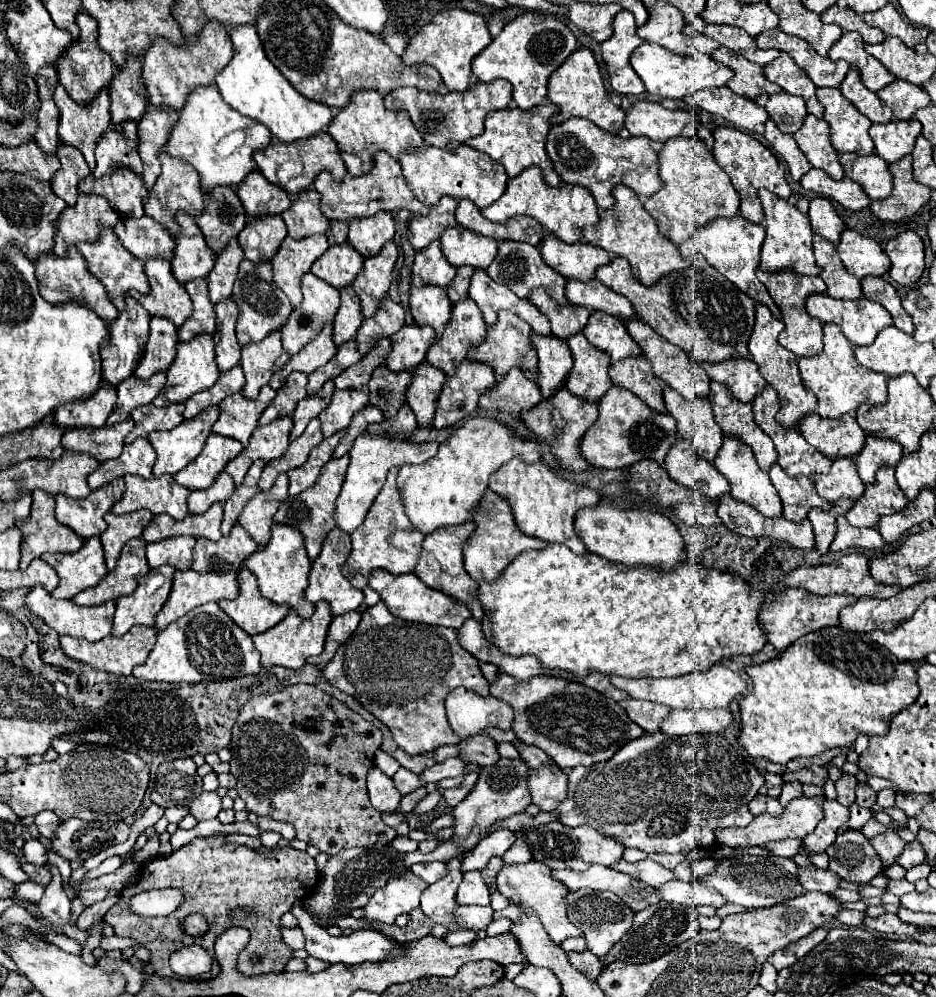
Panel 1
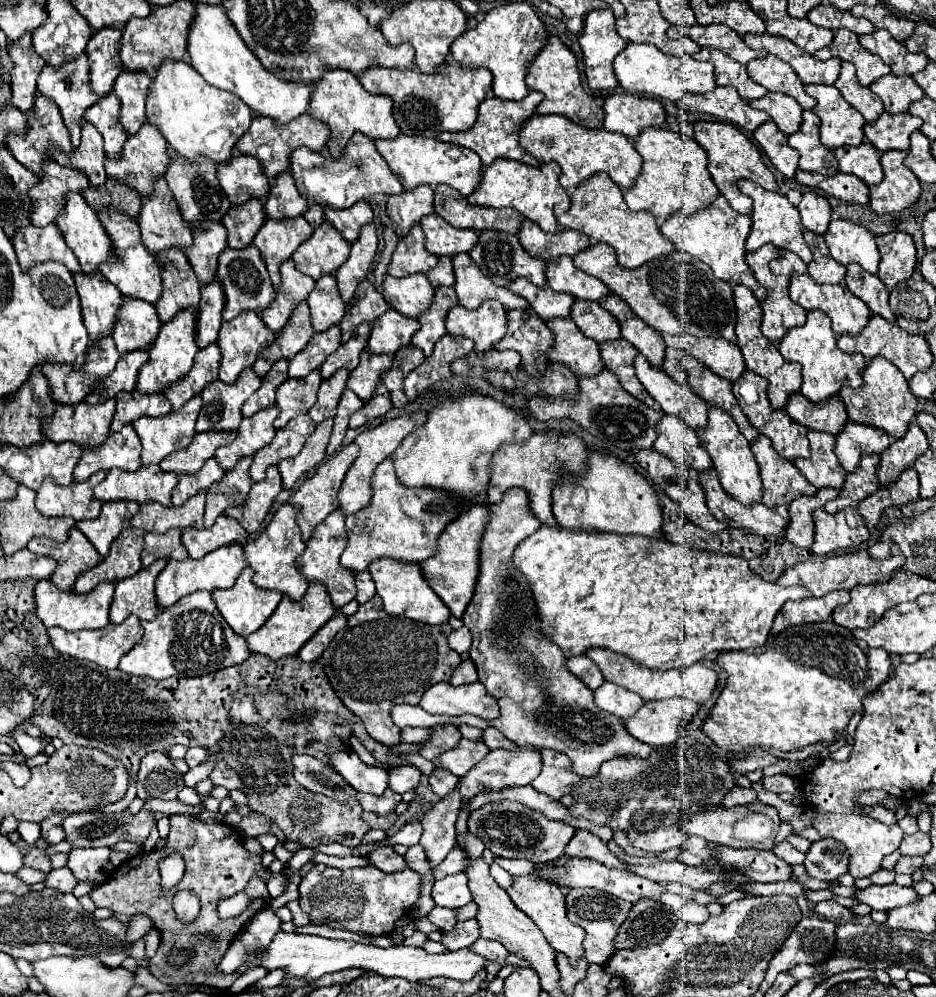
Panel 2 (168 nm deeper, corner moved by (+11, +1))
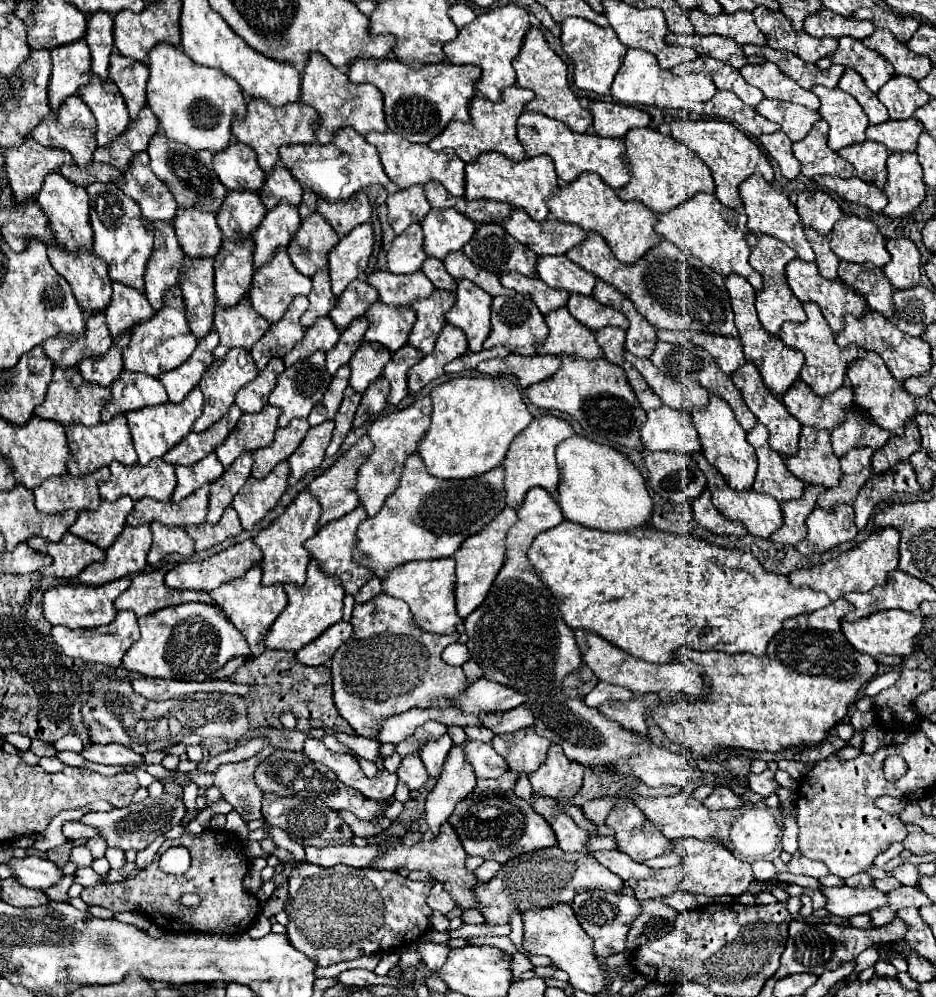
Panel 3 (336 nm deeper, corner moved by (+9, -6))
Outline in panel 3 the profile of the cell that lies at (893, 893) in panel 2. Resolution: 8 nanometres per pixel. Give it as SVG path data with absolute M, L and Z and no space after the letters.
M836 886L836 888L820 888L820 892L826 896L826 910L834 916L848 918L854 914L870 914L876 908L882 908L886 904L884 892L876 888L848 888L848 886Z

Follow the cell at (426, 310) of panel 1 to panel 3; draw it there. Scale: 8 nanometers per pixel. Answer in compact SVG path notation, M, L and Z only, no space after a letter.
M374 270L368 274L368 284L374 286L380 300L390 306L410 306L414 300L434 292L434 284L422 272L392 274L388 270Z

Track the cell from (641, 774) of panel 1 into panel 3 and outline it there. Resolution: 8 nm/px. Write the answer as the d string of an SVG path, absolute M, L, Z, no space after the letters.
M628 800L616 802L606 816L606 826L614 830L616 850L636 862L662 856L668 852L668 844L672 844L654 824L648 824L644 814Z

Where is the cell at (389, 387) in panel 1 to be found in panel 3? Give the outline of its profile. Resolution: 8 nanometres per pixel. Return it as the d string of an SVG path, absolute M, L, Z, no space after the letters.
M362 342L360 348L354 352L354 356L350 358L352 368L350 386L362 394L368 388L368 384L382 374L384 364L390 360L390 356L392 356L390 350L384 348L382 344Z

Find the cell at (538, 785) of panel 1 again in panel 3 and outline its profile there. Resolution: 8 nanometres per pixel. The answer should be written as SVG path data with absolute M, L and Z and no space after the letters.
M552 744L548 748L546 762L532 772L530 784L536 792L544 792L544 796L550 798L572 798L580 786L584 776L584 766L568 760L558 744Z

